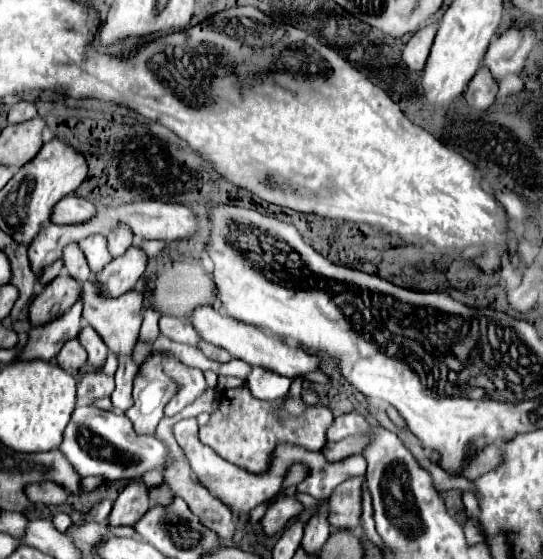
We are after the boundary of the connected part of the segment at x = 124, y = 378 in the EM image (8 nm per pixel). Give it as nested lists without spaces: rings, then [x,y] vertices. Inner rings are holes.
[[[94,277],[88,279],[88,283],[82,283],[82,301],[84,301],[84,319],[88,325],[92,325],[102,341],[108,345],[112,353],[118,355],[118,371],[116,371],[116,389],[112,393],[112,405],[116,411],[126,411],[132,407],[132,383],[138,373],[138,365],[132,359],[134,345],[138,341],[138,331],[142,325],[142,313],[144,313],[144,293],[138,289],[130,289],[128,293],[120,297],[108,297],[100,289],[100,285],[94,281]]]

